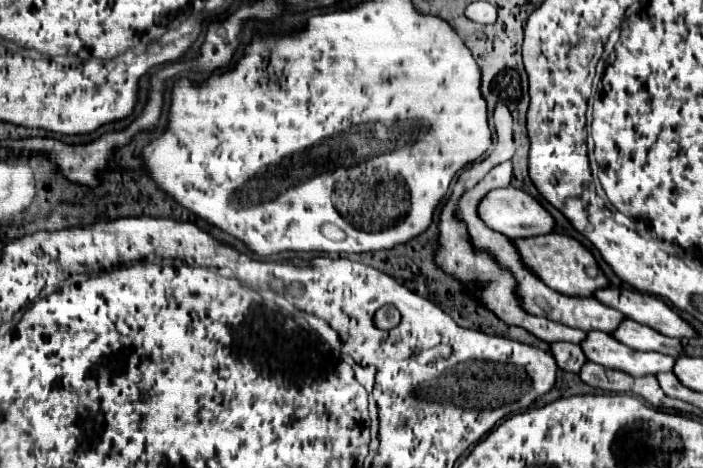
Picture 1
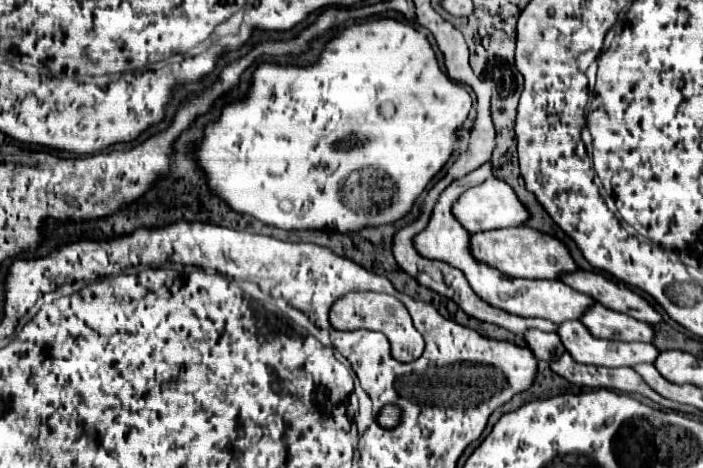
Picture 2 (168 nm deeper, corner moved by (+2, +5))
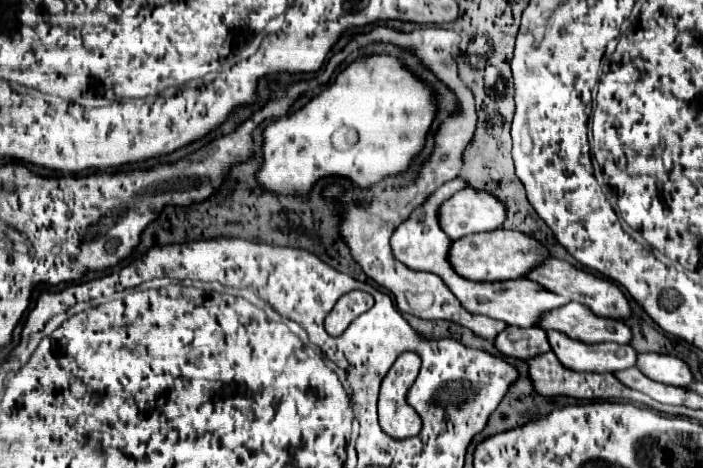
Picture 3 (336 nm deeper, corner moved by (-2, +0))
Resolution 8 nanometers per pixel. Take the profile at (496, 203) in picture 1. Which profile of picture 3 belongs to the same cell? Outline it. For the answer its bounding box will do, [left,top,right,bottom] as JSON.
[440,187,506,241]

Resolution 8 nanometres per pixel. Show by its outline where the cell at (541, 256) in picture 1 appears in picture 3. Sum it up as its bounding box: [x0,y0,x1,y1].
[450,229,550,281]

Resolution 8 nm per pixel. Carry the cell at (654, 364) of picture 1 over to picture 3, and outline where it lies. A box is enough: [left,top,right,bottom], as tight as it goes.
[548,329,638,371]

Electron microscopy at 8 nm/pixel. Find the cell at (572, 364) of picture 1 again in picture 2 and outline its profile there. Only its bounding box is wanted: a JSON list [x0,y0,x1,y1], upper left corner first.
[522,328,566,362]

